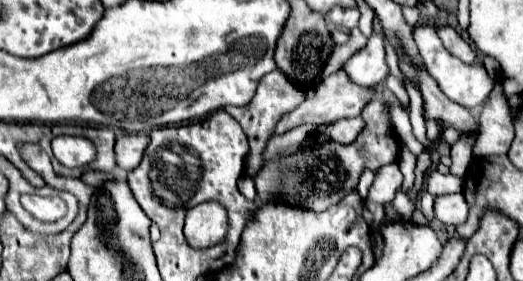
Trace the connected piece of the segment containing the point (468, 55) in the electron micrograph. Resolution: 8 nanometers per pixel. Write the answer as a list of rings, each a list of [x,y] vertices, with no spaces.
[[[450,26],[438,28],[438,36],[440,36],[444,48],[446,48],[452,56],[460,58],[464,64],[474,64],[474,62],[476,62],[478,54],[474,52],[474,48],[472,48],[454,28],[450,28]]]

